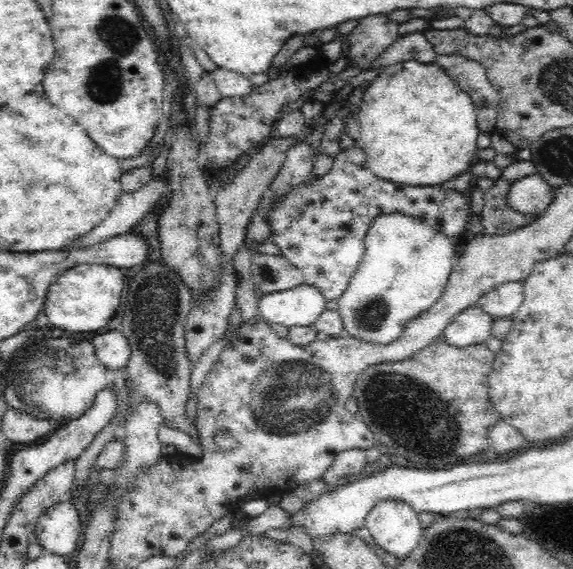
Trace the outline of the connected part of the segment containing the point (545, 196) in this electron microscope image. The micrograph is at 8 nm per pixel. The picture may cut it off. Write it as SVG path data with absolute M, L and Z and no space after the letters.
M539 174L525 175L512 183L506 200L517 212L540 216L554 201L554 192Z

